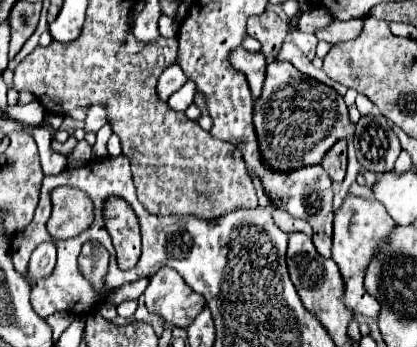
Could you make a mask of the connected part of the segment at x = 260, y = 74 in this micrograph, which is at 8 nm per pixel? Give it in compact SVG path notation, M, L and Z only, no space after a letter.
M238 48L230 54L230 62L236 70L244 72L252 90L252 98L258 100L262 94L262 82L266 78L266 58L262 52L248 52Z

